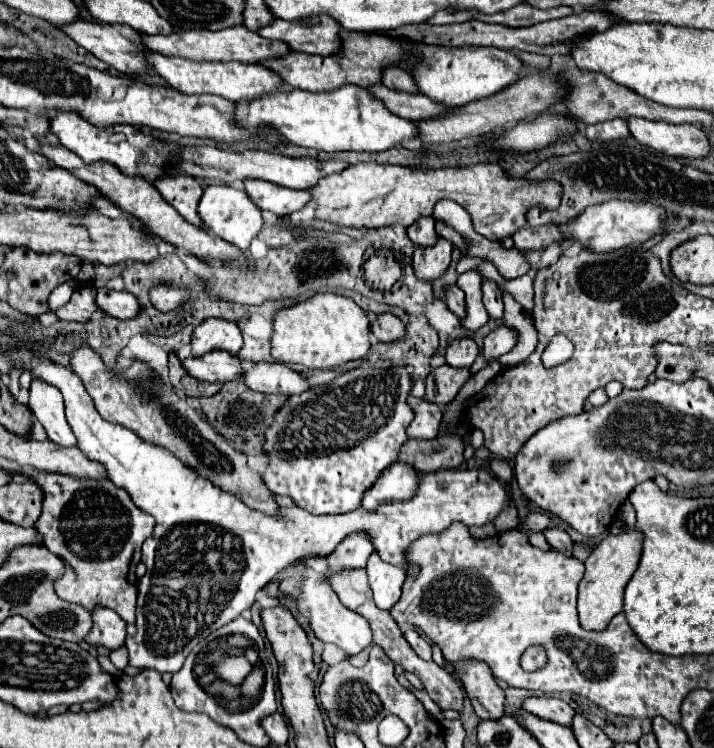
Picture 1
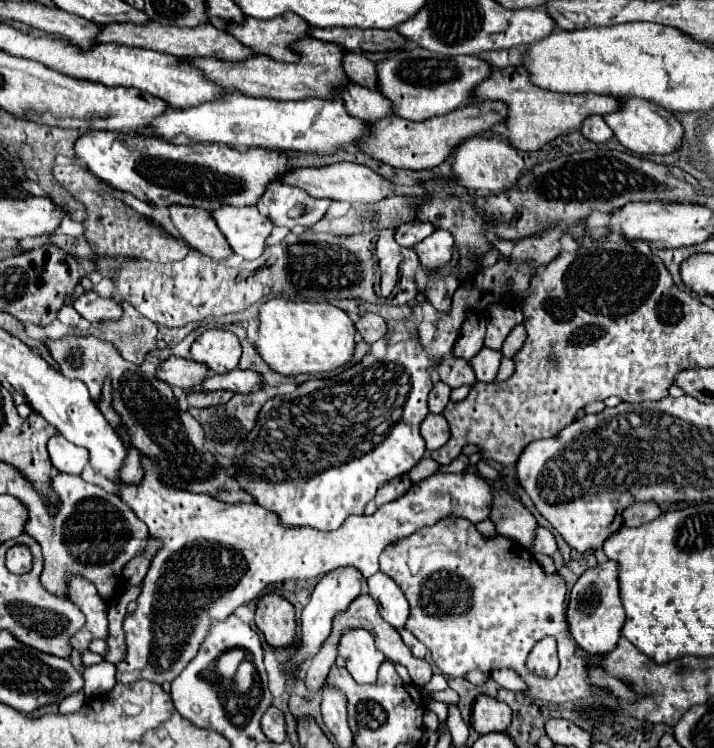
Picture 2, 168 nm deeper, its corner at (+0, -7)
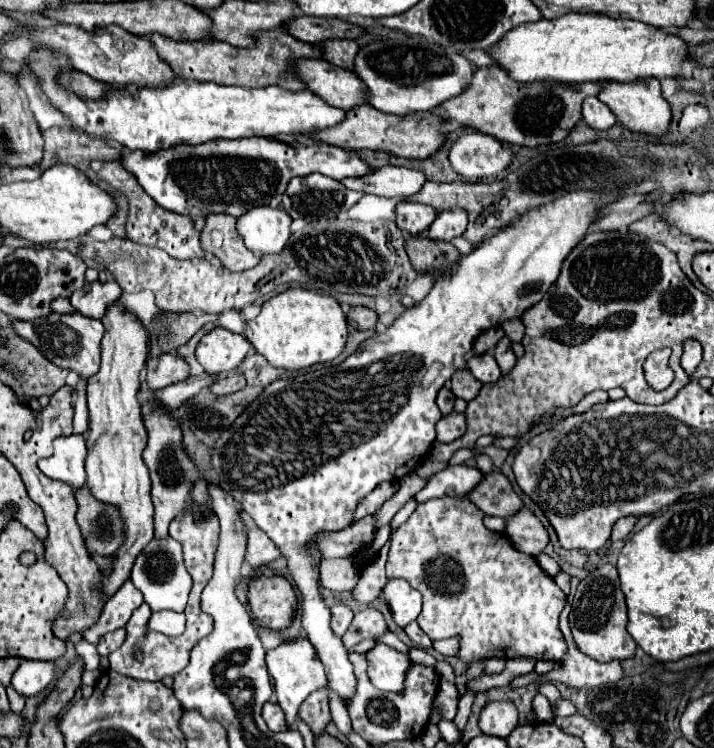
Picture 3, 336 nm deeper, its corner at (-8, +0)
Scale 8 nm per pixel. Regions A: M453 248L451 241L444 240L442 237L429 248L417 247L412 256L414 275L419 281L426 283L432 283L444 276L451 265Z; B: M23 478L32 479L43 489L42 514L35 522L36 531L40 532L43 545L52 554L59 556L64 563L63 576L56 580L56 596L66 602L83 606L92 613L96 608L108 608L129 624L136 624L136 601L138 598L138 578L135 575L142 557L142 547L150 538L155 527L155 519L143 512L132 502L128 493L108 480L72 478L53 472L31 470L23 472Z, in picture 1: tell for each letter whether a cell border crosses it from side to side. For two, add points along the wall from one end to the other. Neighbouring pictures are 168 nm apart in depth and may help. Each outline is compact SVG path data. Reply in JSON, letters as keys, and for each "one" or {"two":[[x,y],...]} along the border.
{"A":"one","B":"one"}

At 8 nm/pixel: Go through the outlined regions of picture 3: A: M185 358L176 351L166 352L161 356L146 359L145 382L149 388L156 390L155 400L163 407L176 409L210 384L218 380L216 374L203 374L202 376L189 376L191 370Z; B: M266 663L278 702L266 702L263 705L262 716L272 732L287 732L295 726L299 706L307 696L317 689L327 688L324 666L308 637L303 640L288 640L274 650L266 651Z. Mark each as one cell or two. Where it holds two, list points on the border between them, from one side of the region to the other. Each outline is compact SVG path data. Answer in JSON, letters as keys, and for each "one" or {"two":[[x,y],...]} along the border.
{"A":{"two":[[190,376],[177,383],[171,383],[156,390]]},"B":{"two":[[278,702],[284,715],[290,728]]}}

